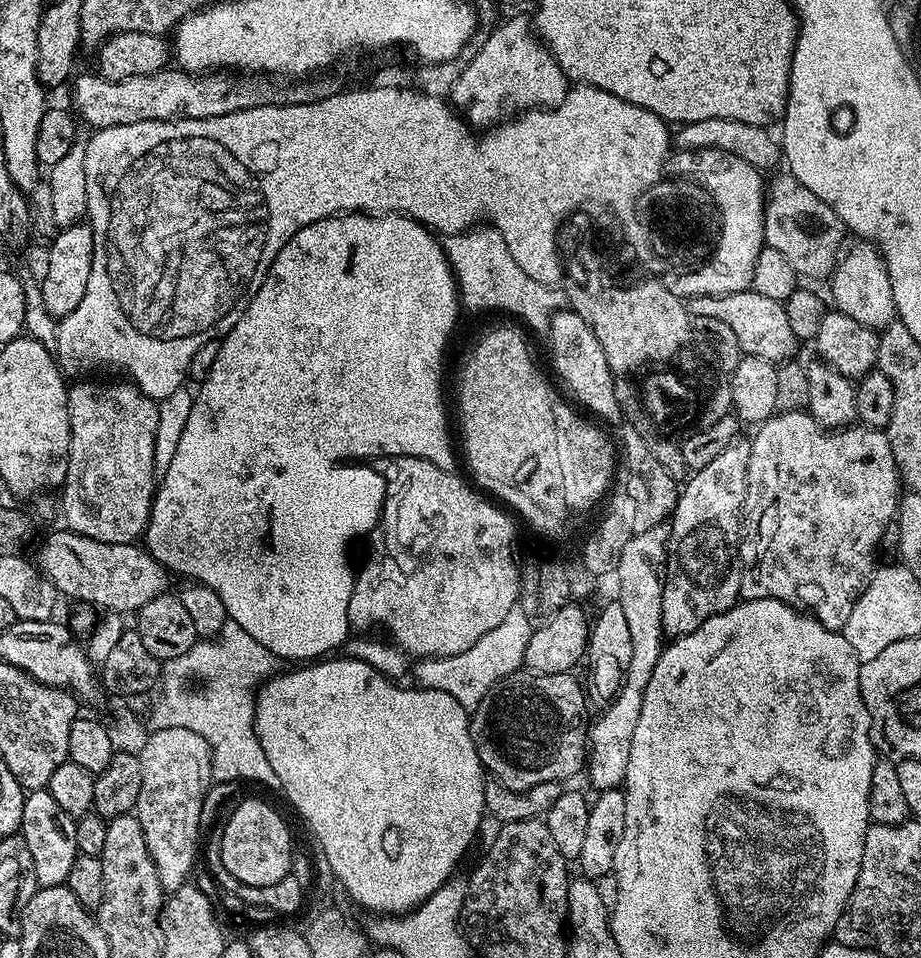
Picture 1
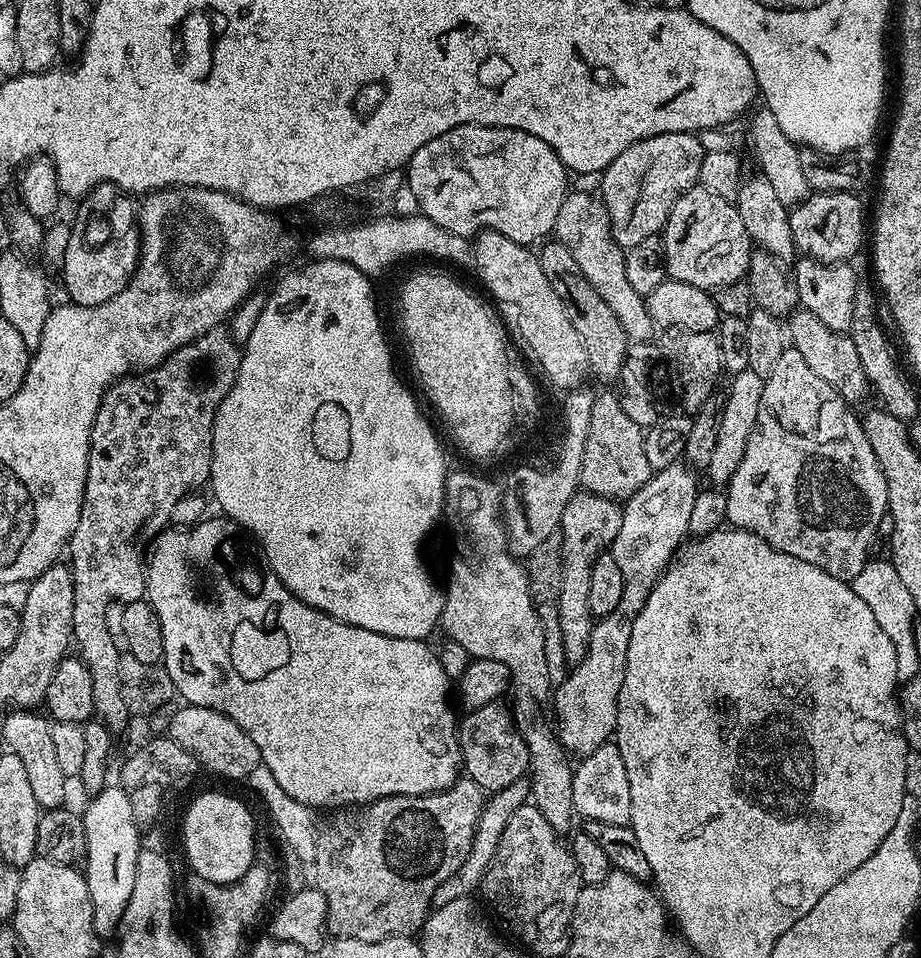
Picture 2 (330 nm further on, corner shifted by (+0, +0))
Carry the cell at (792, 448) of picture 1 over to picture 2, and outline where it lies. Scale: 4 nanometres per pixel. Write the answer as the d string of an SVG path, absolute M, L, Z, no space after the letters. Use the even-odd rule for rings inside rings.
M785 347L782 358L778 358L774 370L764 381L762 390L762 402L758 402L758 418L752 427L750 442L746 442L746 454L742 454L742 463L734 474L732 481L726 485L728 501L726 502L727 523L734 528L740 528L743 532L754 534L762 538L774 550L782 550L782 554L790 554L794 558L802 558L802 562L810 562L810 566L818 566L818 570L826 570L834 578L845 582L851 582L862 570L862 566L867 564L870 559L868 547L872 544L872 539L876 536L876 531L880 528L880 523L885 523L888 511L888 495L886 494L886 478L874 458L874 450L870 450L870 442L864 434L864 426L859 415L855 416L848 401L844 400L836 393L834 386L830 382L822 382L810 366L806 366L806 361L802 359L802 354L794 347Z

